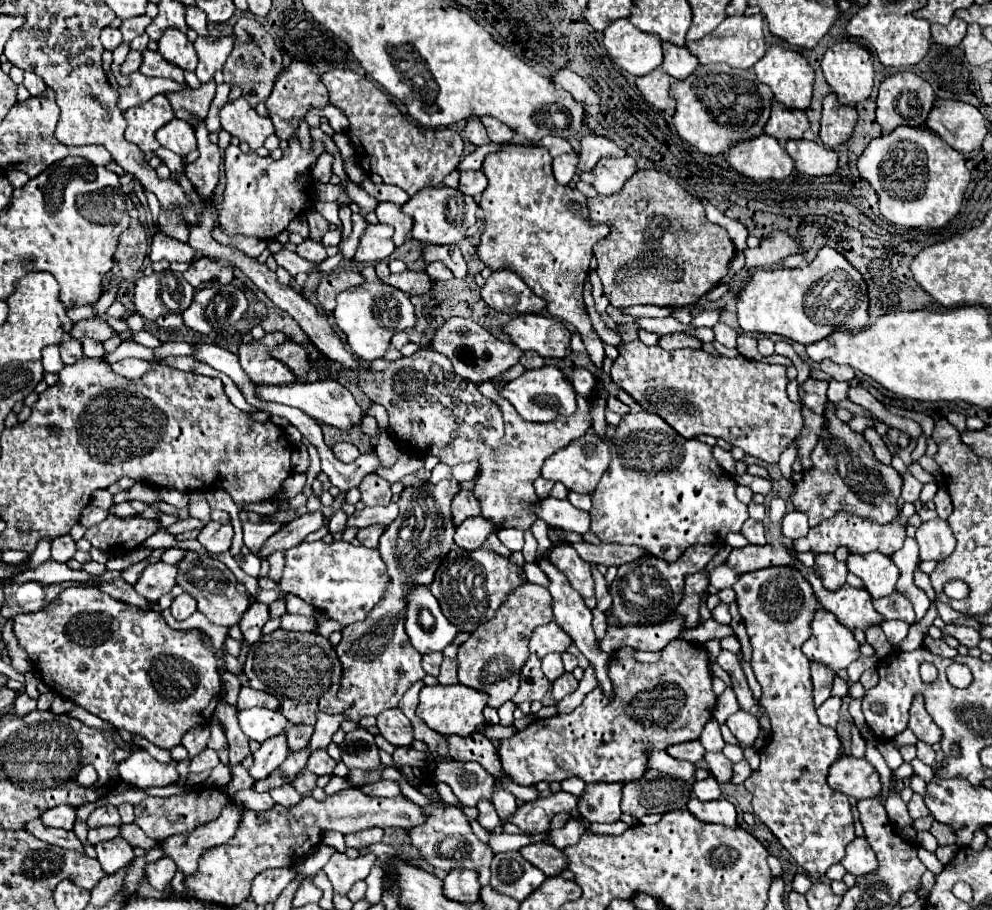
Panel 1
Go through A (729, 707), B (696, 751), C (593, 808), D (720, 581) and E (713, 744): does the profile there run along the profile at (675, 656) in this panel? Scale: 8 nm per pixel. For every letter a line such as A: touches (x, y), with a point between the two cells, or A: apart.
A: touches (714, 707)
B: touches (681, 743)
C: touches (605, 782)
D: apart
E: touches (703, 727)

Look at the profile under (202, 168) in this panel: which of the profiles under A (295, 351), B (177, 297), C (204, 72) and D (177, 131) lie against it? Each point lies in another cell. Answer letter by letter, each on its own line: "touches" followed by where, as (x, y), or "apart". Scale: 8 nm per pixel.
A: apart
B: apart
C: apart
D: touches (195, 136)

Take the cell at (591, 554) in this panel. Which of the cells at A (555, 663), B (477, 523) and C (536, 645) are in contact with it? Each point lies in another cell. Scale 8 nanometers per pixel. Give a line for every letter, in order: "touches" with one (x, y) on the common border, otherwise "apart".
A: apart
B: apart
C: apart

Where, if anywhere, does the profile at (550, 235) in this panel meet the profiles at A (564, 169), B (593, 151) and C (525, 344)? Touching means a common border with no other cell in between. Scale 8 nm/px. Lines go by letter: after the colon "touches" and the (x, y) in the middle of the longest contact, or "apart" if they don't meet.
A: touches (555, 177)
B: apart
C: touches (555, 318)

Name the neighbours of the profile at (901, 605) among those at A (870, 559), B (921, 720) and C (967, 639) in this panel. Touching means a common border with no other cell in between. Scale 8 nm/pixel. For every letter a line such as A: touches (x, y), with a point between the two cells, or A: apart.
A: touches (884, 595)
B: apart
C: apart

